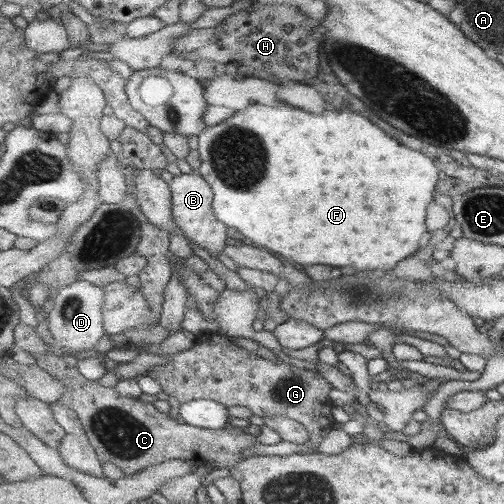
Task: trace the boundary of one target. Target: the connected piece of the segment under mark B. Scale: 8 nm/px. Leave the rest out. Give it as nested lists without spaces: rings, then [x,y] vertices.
[[[183,174],[175,175],[170,182],[172,191],[172,211],[176,225],[182,230],[183,236],[189,242],[196,242],[201,248],[206,248],[215,256],[219,252],[224,252],[229,240],[227,234],[227,225],[218,219],[214,211],[214,188],[203,178],[203,175],[198,174]]]

